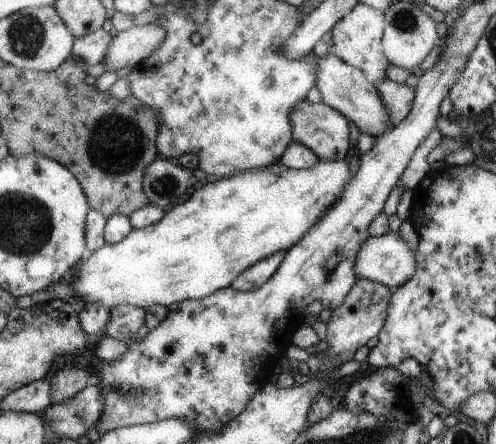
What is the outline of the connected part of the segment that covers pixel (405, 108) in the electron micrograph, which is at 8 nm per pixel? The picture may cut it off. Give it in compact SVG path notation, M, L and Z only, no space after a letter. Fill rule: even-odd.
M385 77L384 80L378 82L375 87L380 94L385 108L388 110L390 123L392 126L393 124L399 124L412 108L414 84L412 81L399 84Z

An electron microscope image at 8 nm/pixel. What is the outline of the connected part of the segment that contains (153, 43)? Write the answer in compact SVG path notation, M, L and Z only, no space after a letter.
M134 25L120 33L111 41L103 59L105 70L133 68L146 63L147 56L165 38L165 31L153 25Z

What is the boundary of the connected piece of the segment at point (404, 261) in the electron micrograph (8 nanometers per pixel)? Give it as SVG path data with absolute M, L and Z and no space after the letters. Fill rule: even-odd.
M389 230L381 236L366 238L358 252L356 276L391 290L403 285L416 272L416 254L403 243L398 231Z

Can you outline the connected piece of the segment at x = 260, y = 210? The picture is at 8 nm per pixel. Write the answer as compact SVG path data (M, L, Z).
M321 159L309 168L282 167L278 174L263 168L206 181L183 204L170 206L169 212L157 222L132 229L120 243L112 245L106 242L103 248L88 254L70 287L86 302L83 309L95 303L103 303L110 310L119 305L142 309L151 305L167 308L176 302L203 298L217 289L229 287L239 274L257 261L295 245L340 198L350 179L349 164L345 160Z

